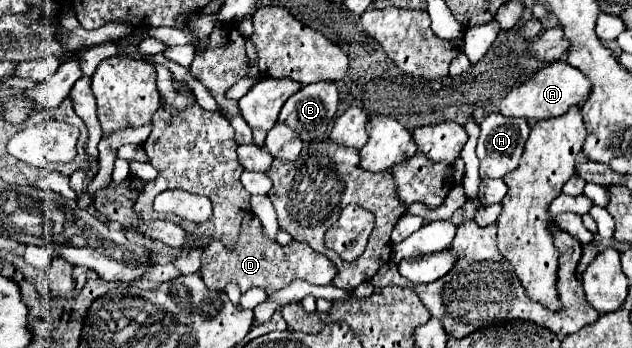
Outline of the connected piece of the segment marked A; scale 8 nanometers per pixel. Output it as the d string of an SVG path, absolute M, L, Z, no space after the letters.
M559 60L539 70L531 80L521 84L517 90L511 90L501 102L501 114L507 118L525 118L527 122L557 118L569 112L569 108L573 106L583 106L585 98L589 96L589 90L591 82L585 78L585 74L581 74L581 70L569 66L567 62Z

